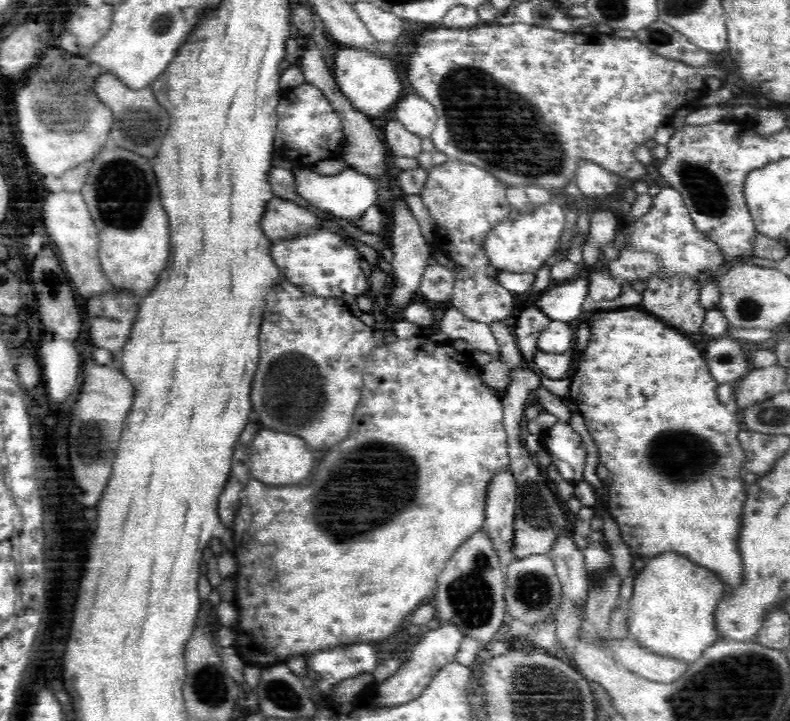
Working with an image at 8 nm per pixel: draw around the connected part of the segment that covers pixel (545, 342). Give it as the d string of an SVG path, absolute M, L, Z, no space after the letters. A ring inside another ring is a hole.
M551 321L548 328L541 332L536 339L536 352L560 356L571 350L573 343L572 323Z

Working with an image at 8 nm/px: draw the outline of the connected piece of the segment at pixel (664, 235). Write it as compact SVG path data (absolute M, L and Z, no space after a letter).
M664 187L653 198L653 206L649 212L636 220L636 224L625 226L627 232L633 236L632 246L628 250L619 248L616 260L606 261L600 255L594 264L600 271L608 272L615 279L622 282L643 280L654 271L662 273L694 273L723 270L726 258L721 258L711 242L704 241L693 229L692 219L686 204L683 204L682 193L674 187Z

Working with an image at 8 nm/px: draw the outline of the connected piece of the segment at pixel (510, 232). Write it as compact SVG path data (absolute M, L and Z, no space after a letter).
M551 201L549 204L538 206L536 214L524 216L516 220L504 222L486 242L488 257L492 265L502 271L535 272L545 263L546 259L558 248L558 242L564 228L565 215L562 206Z

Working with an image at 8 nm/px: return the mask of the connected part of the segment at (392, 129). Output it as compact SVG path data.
M398 119L388 120L383 131L390 155L418 157L422 152L421 139L412 134Z

